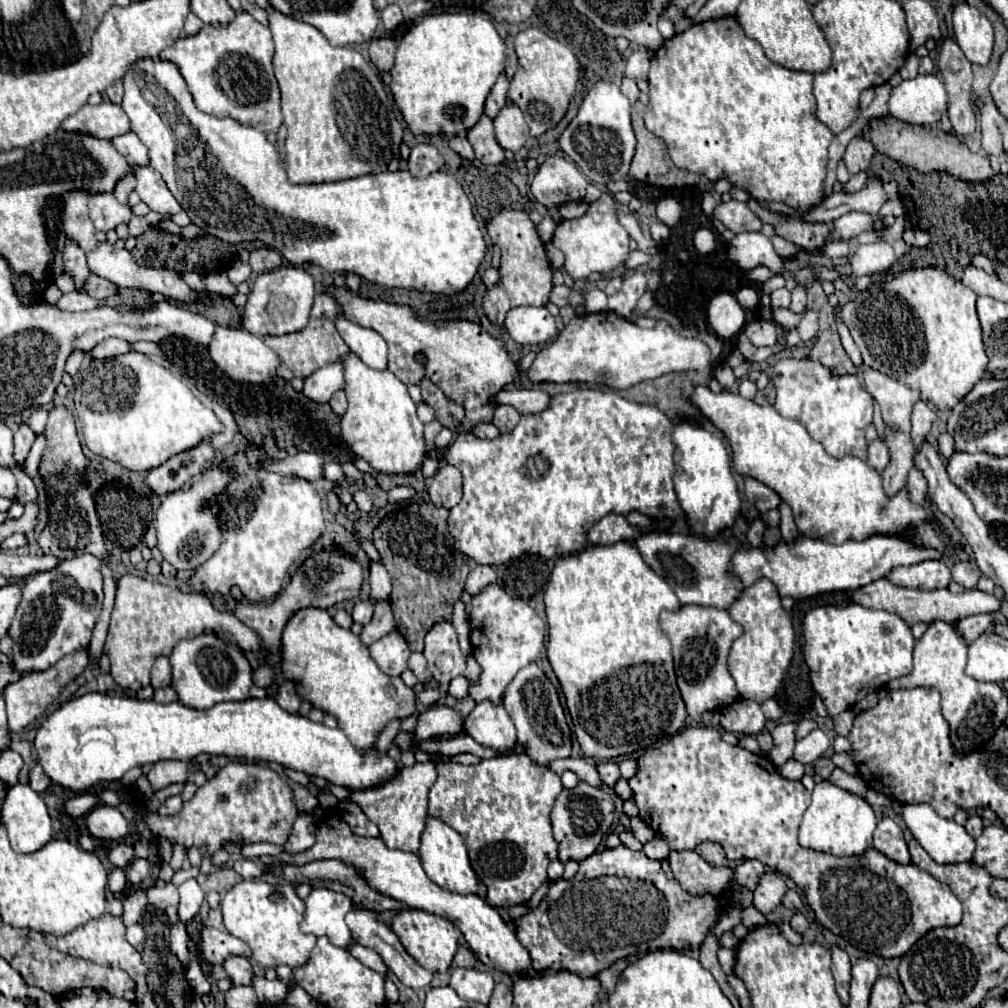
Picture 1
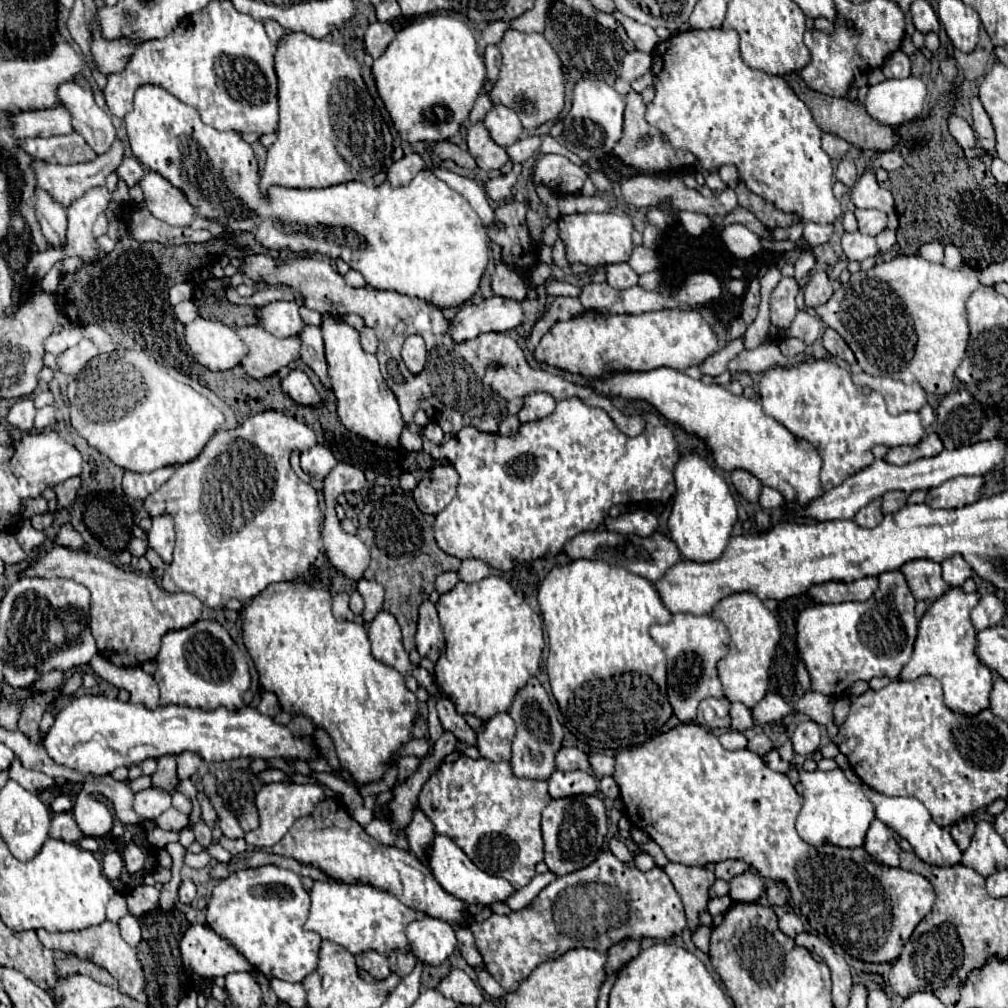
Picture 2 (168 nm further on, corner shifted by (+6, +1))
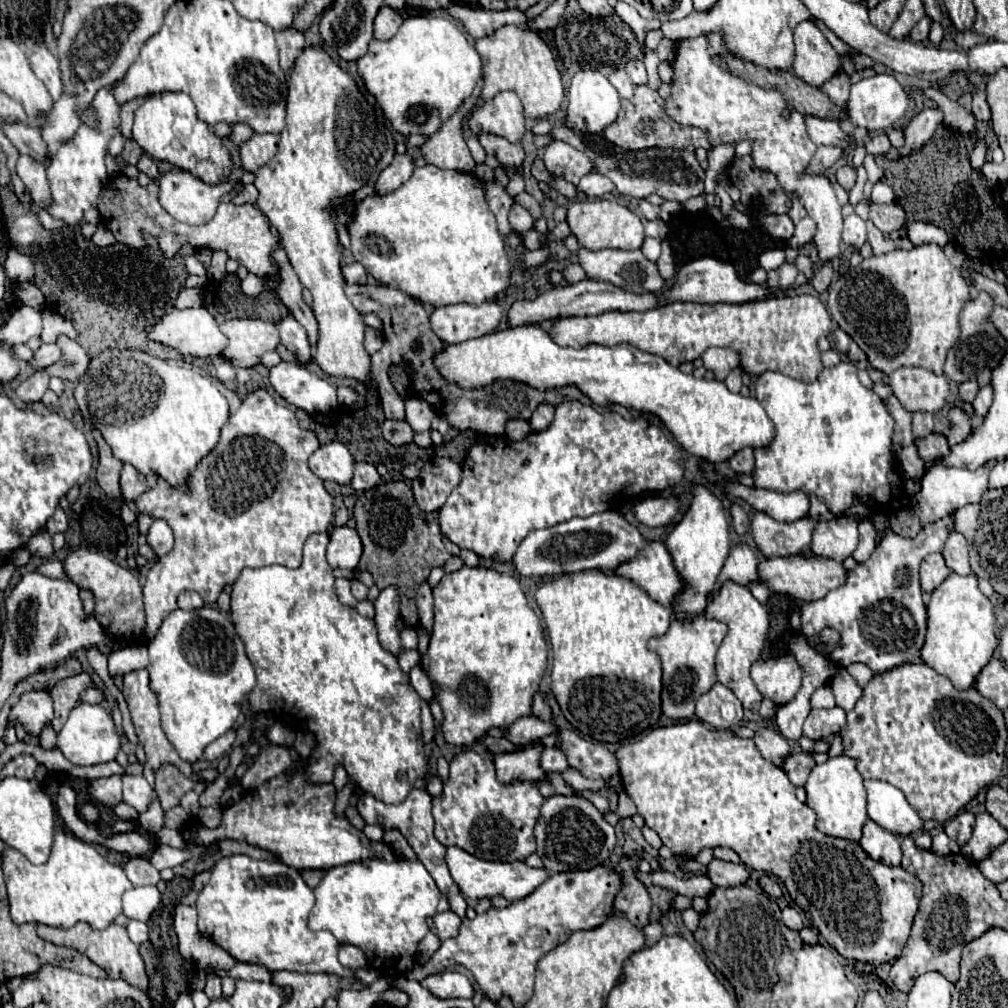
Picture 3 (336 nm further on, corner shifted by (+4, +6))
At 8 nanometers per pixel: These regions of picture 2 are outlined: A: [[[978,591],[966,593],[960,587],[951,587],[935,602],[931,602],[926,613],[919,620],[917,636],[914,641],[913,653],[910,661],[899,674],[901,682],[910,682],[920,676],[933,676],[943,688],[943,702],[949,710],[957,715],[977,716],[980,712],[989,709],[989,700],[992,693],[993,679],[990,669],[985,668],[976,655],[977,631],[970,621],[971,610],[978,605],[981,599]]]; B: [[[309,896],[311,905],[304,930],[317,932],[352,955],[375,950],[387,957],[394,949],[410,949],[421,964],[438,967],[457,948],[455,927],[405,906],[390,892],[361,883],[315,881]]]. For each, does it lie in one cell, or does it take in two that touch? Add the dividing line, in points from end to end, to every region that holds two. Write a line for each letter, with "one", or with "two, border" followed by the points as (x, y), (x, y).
A: one
B: two, border (425, 915), (414, 919), (405, 928), (405, 936), (409, 948)

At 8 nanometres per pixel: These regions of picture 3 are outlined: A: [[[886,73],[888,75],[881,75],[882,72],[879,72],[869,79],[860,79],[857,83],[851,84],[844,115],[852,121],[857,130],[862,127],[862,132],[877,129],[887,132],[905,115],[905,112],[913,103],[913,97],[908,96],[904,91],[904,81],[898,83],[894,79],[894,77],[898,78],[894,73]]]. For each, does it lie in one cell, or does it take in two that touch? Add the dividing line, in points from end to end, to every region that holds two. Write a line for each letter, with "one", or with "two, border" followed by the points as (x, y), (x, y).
A: one

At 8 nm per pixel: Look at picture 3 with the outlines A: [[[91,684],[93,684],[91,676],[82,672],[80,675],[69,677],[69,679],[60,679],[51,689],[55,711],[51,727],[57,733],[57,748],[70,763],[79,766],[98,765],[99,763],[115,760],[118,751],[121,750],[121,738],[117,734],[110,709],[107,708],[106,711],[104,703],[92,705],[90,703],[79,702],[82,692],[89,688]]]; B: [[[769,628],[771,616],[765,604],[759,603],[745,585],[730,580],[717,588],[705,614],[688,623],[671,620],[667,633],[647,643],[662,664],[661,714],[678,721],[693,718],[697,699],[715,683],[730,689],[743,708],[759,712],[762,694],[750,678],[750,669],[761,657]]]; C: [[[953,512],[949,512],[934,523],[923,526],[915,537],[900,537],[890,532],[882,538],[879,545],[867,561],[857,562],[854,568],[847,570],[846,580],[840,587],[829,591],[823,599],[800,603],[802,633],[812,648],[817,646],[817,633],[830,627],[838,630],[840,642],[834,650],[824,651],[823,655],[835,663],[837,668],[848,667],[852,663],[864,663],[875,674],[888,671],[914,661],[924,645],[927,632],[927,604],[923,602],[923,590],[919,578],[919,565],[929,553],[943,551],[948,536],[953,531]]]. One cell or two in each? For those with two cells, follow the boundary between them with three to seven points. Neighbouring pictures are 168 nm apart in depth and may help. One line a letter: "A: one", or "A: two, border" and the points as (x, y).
A: two, border (78, 701), (69, 711), (57, 734)
B: two, border (704, 615), (719, 620), (726, 626), (725, 634), (714, 655), (717, 682)
C: one

